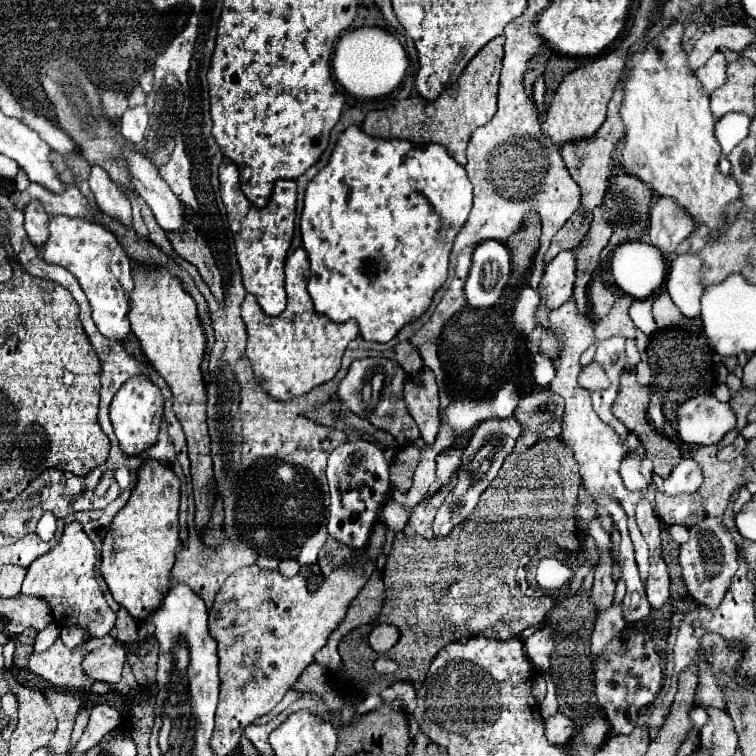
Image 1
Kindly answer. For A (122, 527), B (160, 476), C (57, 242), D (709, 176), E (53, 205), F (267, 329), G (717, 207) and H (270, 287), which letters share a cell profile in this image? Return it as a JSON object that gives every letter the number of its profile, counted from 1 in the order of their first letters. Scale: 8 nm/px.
{"A":1,"B":1,"C":2,"D":3,"E":4,"F":5,"G":3,"H":6}

